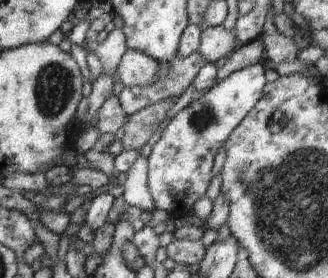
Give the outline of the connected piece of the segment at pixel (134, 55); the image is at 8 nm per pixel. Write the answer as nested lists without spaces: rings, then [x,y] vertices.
[[[126,51],[117,66],[117,76],[125,87],[147,87],[157,79],[159,62],[140,51]]]

